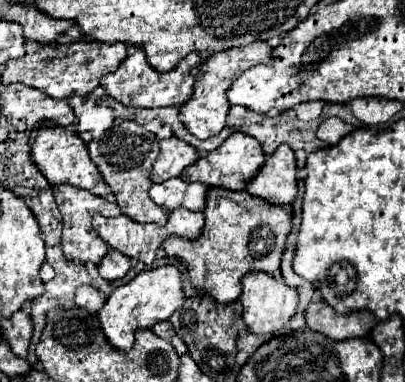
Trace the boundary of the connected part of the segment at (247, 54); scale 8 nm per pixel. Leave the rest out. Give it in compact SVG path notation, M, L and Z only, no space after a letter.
M266 40L254 42L254 44L244 46L244 48L230 48L230 50L208 56L200 66L200 74L196 76L192 98L180 108L180 120L184 122L188 132L194 134L196 138L202 138L202 140L218 134L226 126L226 114L230 110L228 90L230 90L232 82L236 82L236 78L240 78L240 74L244 70L248 70L256 64L272 62L272 58L274 58L272 48L268 46Z

